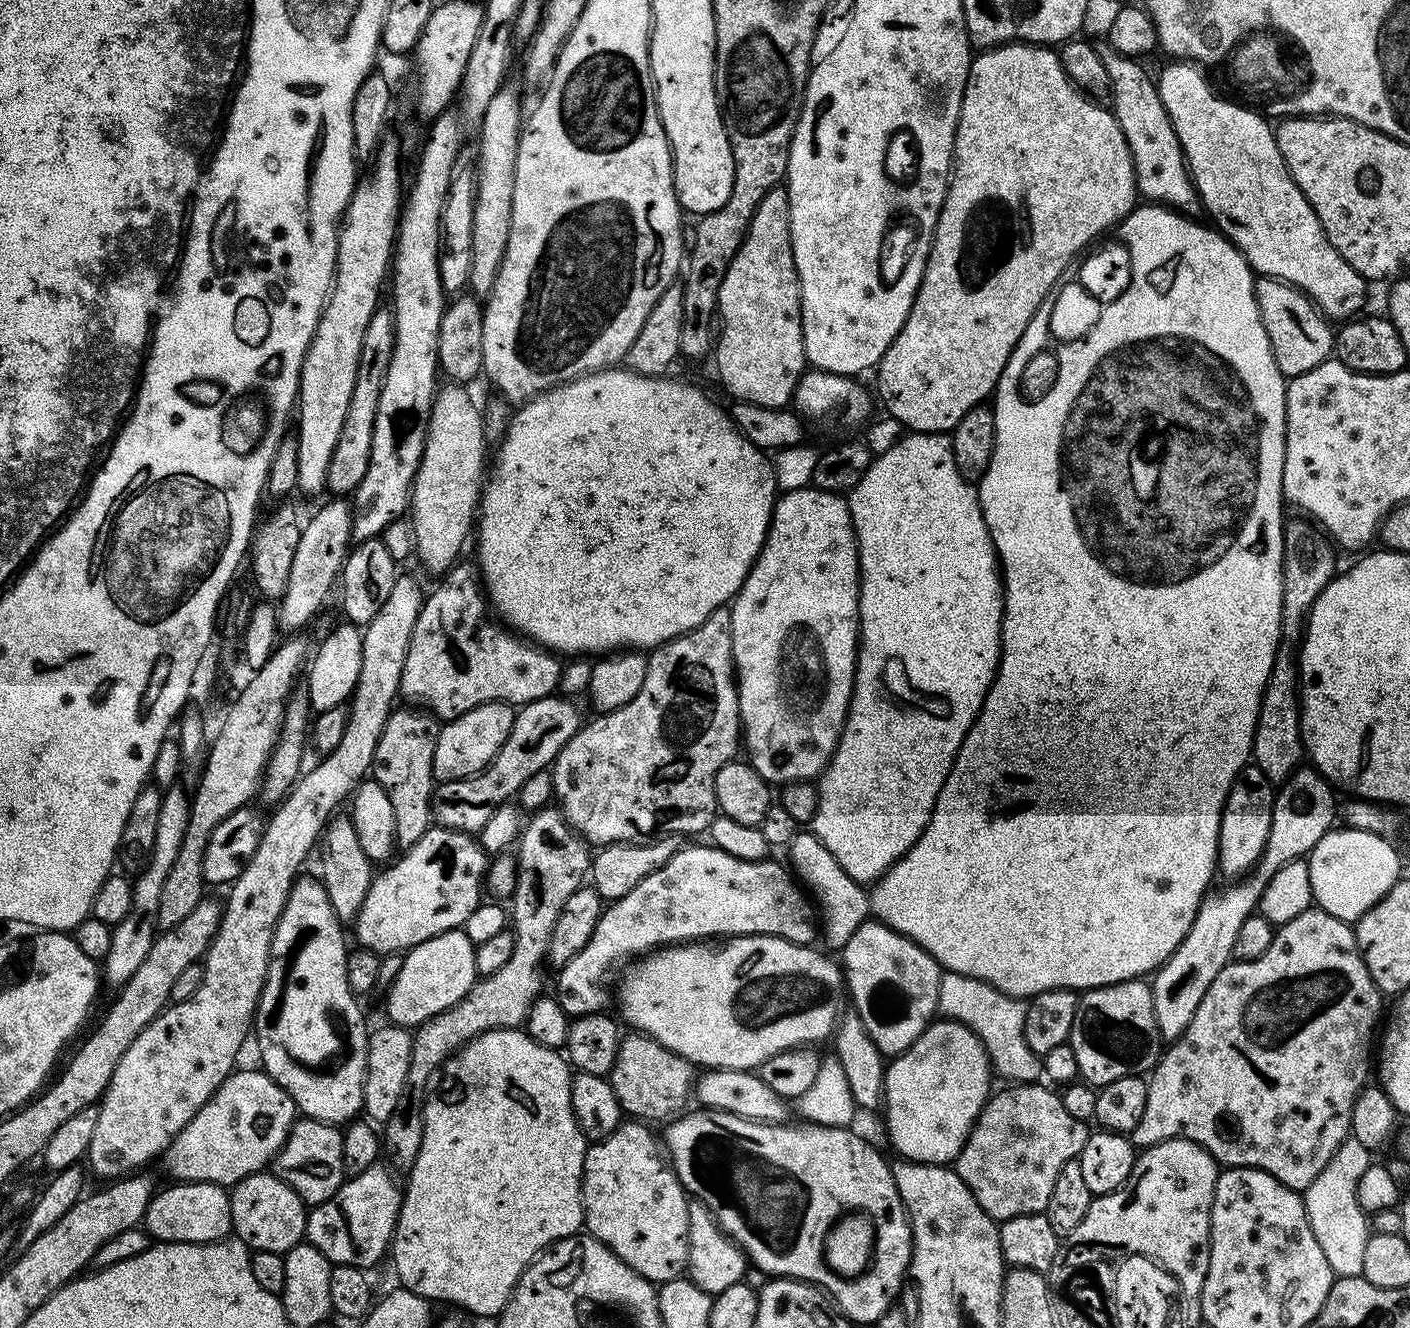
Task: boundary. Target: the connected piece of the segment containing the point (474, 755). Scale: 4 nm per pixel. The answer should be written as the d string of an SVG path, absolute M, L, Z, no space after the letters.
M479 704L474 710L447 721L436 733L432 774L437 781L467 780L484 771L512 729L516 717L511 704Z

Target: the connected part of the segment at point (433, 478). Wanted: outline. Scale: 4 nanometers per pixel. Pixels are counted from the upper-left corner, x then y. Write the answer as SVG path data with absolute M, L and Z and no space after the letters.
M448 382L437 391L432 401L432 413L428 419L428 433L424 439L424 453L412 483L410 497L410 523L414 541L415 559L424 563L428 572L443 574L461 559L460 551L464 548L464 539L469 539L474 528L474 517L478 512L482 485L486 480L486 445L483 438L484 417L481 409L476 409L474 401L468 397L468 388L455 382Z

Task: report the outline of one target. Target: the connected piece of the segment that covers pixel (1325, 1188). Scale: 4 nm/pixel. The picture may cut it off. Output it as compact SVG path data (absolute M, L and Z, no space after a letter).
M1351 1138L1344 1140L1322 1170L1322 1174L1318 1174L1318 1178L1314 1178L1314 1182L1310 1182L1310 1186L1302 1193L1310 1230L1318 1246L1322 1246L1322 1254L1337 1277L1358 1276L1362 1270L1362 1253L1366 1250L1366 1242L1370 1235L1370 1220L1356 1197L1356 1184L1360 1181L1361 1174L1368 1169L1368 1156L1369 1149L1364 1148L1362 1142Z

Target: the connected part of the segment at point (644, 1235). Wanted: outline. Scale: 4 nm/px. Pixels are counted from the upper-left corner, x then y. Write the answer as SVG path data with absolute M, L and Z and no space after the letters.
M624 1122L620 1127L614 1130L614 1134L610 1134L604 1140L597 1140L587 1145L584 1153L584 1180L580 1184L580 1194L584 1197L584 1222L583 1227L586 1232L606 1244L619 1259L624 1261L631 1269L647 1280L656 1283L664 1283L666 1281L676 1281L685 1275L686 1268L689 1269L688 1261L688 1202L689 1197L686 1195L684 1187L680 1185L680 1180L676 1176L676 1172L672 1169L672 1165L666 1155L665 1149L662 1147L661 1141L651 1132L649 1125L644 1122Z

